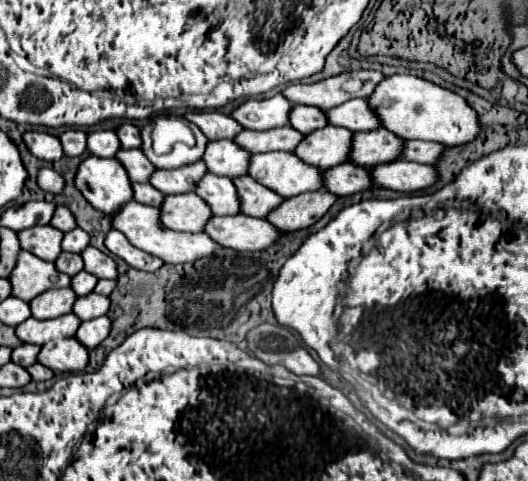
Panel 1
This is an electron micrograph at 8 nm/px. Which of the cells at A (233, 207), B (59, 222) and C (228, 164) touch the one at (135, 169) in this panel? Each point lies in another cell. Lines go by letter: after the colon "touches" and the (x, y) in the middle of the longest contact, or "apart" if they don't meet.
A: apart
B: apart
C: apart

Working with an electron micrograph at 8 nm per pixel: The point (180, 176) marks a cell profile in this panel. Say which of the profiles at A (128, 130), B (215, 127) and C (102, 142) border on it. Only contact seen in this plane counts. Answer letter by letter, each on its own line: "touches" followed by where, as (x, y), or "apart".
A: apart
B: apart
C: apart

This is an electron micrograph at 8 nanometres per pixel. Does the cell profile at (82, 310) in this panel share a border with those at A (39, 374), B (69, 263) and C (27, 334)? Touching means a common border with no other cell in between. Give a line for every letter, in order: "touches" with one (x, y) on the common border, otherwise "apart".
A: apart
B: apart
C: touches (77, 316)

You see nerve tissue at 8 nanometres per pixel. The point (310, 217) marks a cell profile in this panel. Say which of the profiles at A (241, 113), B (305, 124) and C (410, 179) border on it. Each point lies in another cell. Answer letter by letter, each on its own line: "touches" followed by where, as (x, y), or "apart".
A: apart
B: apart
C: apart

